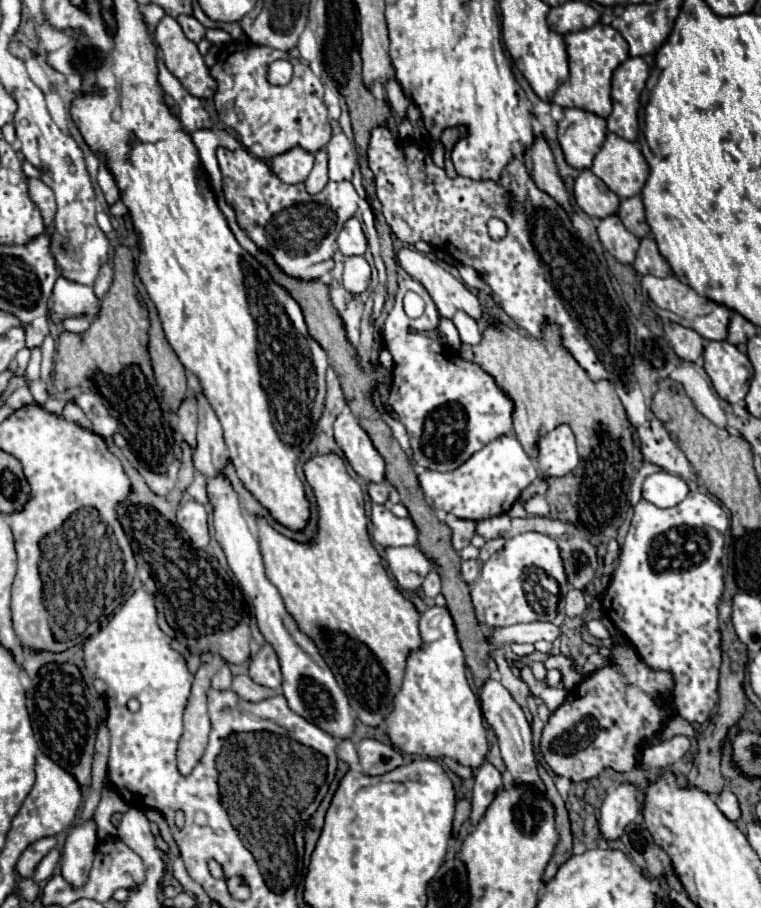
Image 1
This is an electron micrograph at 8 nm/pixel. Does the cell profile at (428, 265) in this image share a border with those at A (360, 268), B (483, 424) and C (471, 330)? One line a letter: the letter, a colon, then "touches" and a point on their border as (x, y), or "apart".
A: apart
B: touches (428, 294)
C: touches (465, 314)

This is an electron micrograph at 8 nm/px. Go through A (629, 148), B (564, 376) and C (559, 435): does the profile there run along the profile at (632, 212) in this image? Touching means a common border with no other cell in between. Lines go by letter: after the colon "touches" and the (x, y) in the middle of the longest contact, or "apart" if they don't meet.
A: touches (631, 196)
B: apart
C: apart

